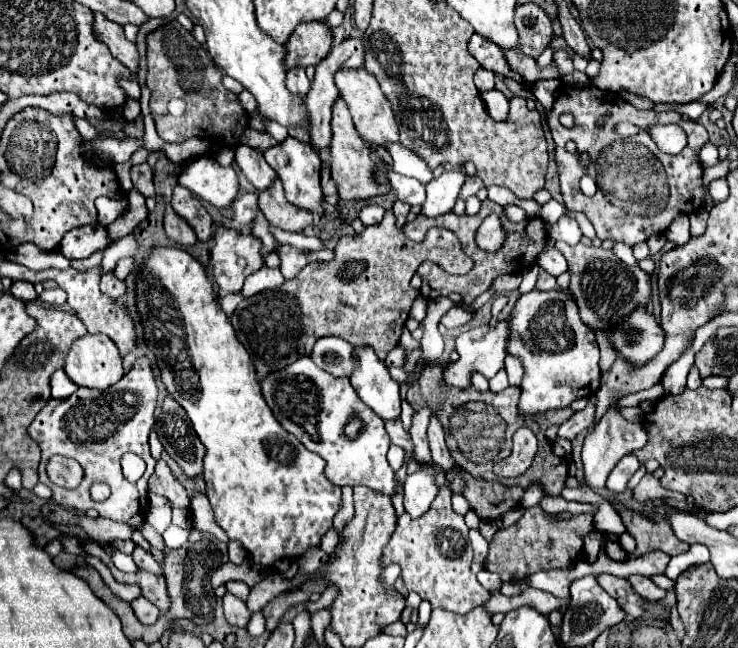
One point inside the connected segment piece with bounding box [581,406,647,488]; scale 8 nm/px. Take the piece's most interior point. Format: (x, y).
(614, 437)

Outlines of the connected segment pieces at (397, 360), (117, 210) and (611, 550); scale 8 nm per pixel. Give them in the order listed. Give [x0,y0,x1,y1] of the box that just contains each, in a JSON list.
[[385,346,405,368],[97,198,127,226],[603,540,627,562]]

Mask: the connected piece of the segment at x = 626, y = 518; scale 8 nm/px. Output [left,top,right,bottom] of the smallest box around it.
[613,504,689,558]

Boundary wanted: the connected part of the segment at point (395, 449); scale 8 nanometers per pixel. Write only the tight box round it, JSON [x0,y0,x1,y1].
[387,446,403,472]

